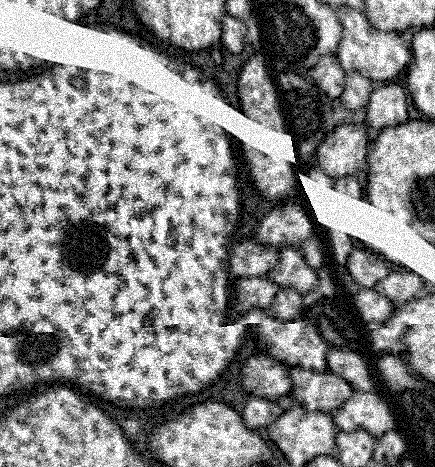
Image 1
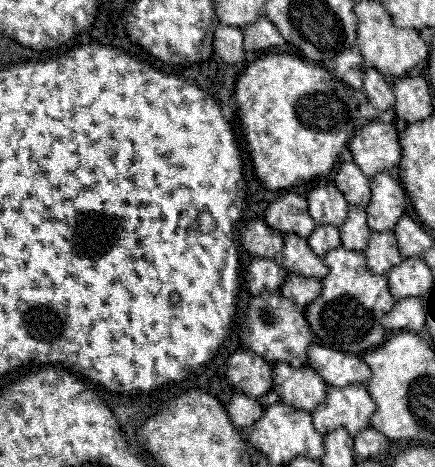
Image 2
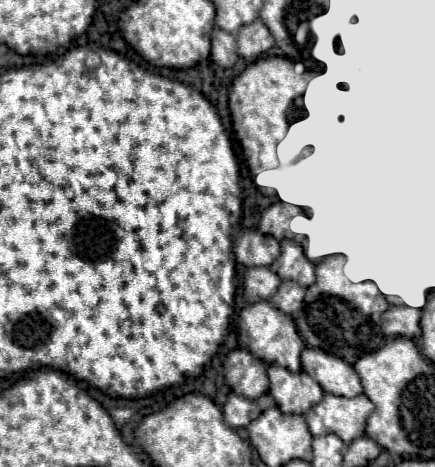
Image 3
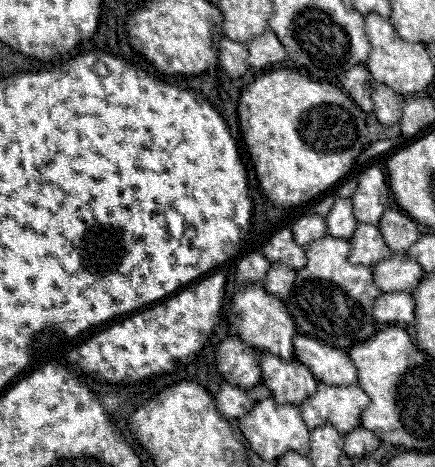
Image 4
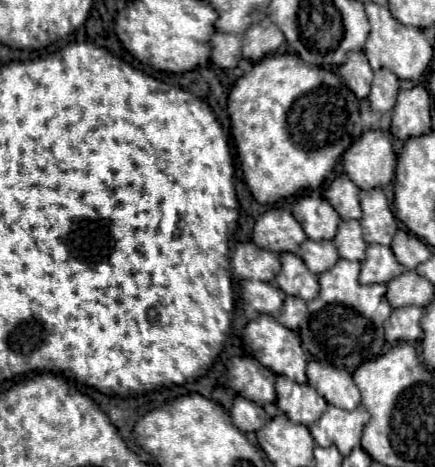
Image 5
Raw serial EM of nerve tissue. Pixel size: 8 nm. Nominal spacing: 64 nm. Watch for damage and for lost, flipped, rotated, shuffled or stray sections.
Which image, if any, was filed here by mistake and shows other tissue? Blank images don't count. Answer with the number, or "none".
none

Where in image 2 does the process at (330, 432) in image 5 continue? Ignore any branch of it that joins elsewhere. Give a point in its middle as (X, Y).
(350, 407)

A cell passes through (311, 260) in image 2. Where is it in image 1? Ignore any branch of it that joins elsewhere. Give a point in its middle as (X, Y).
(291, 274)

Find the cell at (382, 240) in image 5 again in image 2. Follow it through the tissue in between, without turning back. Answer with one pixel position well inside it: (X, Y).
(388, 199)

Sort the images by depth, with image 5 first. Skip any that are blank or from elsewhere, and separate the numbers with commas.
5, 1, 3, 4, 2

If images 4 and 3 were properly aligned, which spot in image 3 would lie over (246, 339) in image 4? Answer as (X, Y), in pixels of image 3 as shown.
(255, 352)

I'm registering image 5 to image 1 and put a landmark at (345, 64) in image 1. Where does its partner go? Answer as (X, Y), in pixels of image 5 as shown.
(372, 60)

